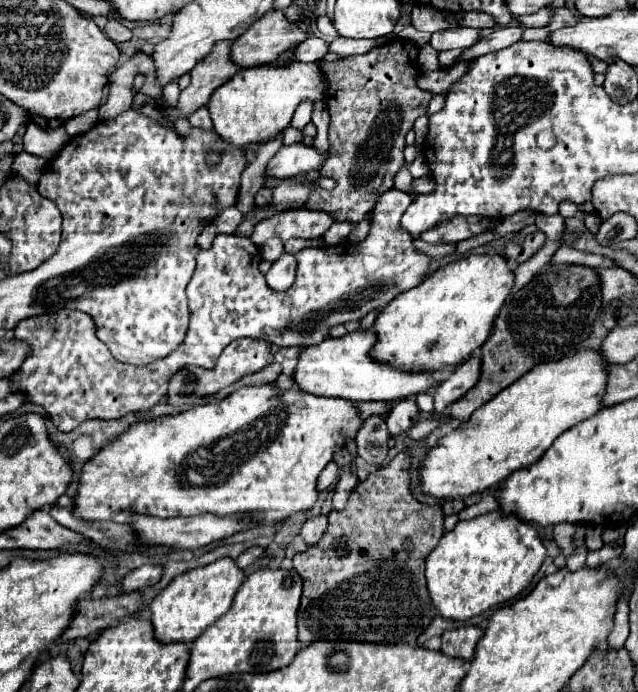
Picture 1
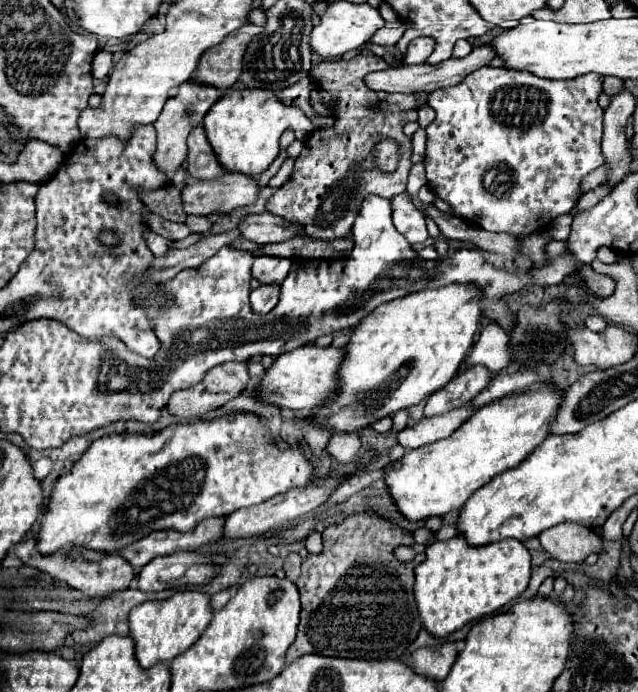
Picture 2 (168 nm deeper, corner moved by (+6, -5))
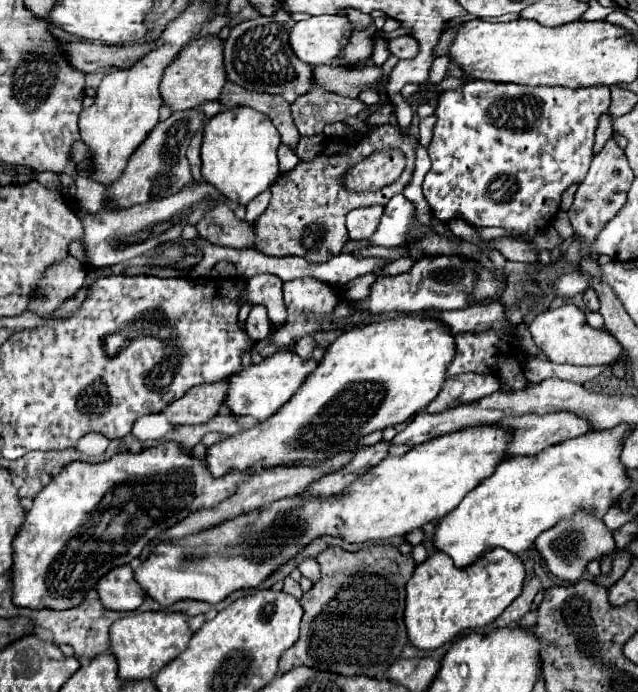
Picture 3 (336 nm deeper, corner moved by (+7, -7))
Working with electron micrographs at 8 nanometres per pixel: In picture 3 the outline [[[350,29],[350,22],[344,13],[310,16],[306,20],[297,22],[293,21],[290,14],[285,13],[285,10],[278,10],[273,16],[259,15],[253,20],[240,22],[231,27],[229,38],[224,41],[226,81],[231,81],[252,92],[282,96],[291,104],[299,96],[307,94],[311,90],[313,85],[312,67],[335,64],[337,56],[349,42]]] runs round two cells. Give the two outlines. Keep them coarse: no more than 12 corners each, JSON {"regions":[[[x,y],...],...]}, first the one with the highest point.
{"regions":[[[290,14],[231,27],[226,81],[289,104],[313,85]],[[344,13],[289,29],[290,51],[310,67],[335,64],[349,42]]]}

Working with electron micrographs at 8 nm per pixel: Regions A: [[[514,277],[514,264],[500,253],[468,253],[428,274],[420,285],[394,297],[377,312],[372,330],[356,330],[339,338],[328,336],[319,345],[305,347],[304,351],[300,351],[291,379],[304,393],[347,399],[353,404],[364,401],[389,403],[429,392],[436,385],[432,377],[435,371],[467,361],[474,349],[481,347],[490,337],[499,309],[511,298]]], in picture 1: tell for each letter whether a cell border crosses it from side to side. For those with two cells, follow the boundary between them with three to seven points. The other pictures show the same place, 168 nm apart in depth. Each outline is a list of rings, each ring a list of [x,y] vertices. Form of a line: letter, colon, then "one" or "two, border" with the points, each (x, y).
A: two, border (372, 329), (376, 340), (369, 353), (376, 360), (405, 371), (432, 373)

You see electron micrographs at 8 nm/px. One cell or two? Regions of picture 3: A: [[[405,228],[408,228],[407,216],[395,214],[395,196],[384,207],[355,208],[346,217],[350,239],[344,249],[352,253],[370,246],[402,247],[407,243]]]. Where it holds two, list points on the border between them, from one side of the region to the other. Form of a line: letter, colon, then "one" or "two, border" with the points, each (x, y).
A: two, border (384, 207), (379, 223), (371, 235), (363, 239), (350, 239)

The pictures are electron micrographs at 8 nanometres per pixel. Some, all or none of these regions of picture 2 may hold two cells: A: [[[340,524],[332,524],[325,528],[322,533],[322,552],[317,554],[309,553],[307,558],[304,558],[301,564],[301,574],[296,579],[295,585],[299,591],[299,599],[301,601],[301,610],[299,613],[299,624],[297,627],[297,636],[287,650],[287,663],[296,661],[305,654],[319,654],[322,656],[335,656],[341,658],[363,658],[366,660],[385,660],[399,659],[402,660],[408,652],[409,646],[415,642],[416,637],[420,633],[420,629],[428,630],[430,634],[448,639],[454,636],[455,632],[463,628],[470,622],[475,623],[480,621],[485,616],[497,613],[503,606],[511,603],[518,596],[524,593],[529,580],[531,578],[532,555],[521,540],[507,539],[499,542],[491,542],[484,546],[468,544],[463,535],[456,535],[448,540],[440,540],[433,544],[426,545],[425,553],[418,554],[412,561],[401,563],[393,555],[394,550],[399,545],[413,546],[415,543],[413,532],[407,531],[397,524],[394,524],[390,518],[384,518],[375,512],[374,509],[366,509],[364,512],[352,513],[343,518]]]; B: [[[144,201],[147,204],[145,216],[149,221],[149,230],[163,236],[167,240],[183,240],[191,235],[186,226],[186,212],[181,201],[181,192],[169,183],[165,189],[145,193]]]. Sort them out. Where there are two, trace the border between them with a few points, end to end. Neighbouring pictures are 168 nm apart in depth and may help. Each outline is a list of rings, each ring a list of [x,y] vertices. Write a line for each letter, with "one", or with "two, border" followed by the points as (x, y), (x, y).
A: two, border (425, 553), (424, 559), (413, 570), (415, 604), (423, 627)
B: two, border (147, 208), (149, 211), (165, 219), (183, 223)

